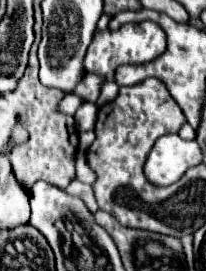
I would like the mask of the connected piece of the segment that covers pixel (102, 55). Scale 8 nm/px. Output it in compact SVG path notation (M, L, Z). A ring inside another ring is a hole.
M154 21L126 23L126 25L122 25L122 29L116 29L116 31L112 31L112 29L96 31L94 39L90 43L90 49L86 51L84 61L82 61L86 73L94 73L94 75L104 79L96 103L104 105L104 103L116 99L119 91L119 86L114 79L116 67L120 67L120 65L142 65L142 63L148 63L148 61L160 57L164 51L166 51L166 33Z

